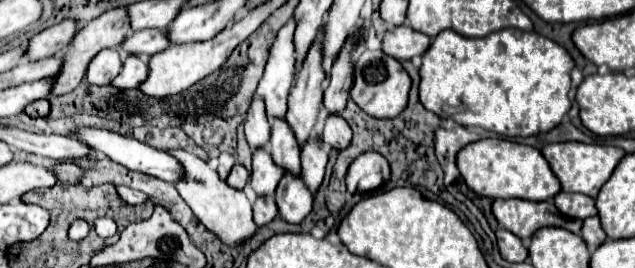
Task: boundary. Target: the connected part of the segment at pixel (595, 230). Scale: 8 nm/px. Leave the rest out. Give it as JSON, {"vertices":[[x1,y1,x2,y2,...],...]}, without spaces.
{"vertices":[[598,215,584,219,582,239,586,241,586,245,588,245,590,251,596,251,598,245,606,241,606,233,604,233,604,229,602,229,602,225,600,225,600,217,598,217]]}

